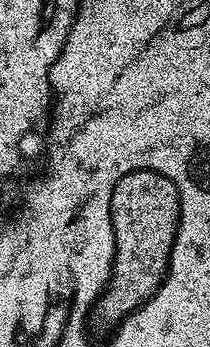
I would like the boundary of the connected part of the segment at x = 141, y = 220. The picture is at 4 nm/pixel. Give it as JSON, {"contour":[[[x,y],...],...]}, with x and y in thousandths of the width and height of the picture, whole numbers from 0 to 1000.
{"contour":[[[652,490],[552,530],[524,579],[543,660],[543,769],[524,813],[457,873],[457,916],[524,945],[557,942],[643,905],[748,847],[810,778],[810,729],[867,628],[867,571],[838,530],[719,490]]]}

